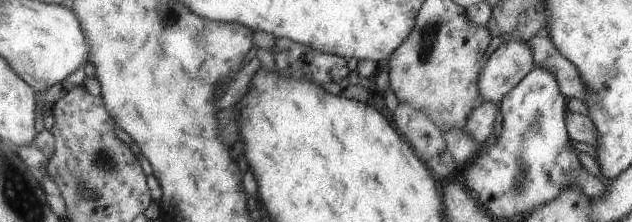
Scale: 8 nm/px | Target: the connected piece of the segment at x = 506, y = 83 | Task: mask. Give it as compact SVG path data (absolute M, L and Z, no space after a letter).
M525 41L502 42L486 61L477 81L483 103L502 101L534 68L532 49Z

